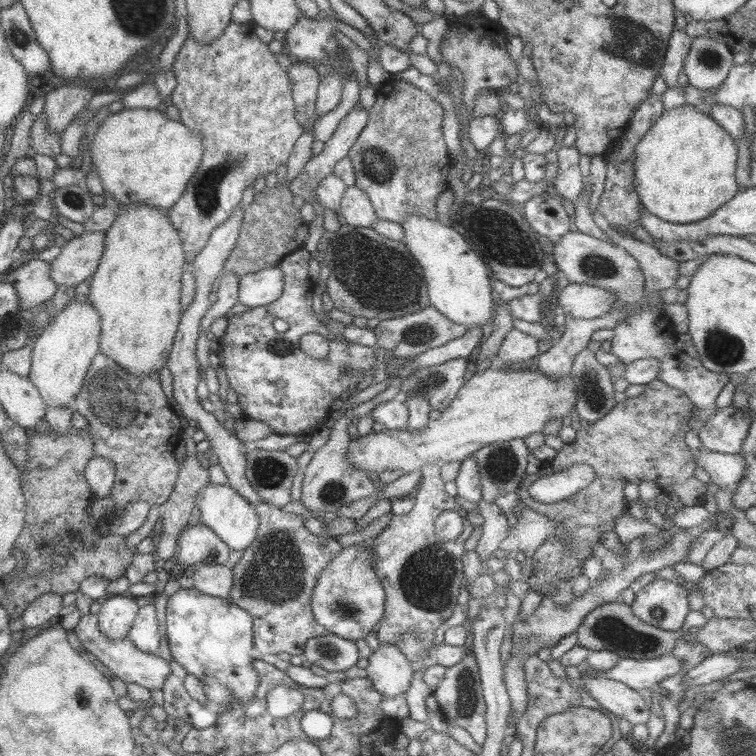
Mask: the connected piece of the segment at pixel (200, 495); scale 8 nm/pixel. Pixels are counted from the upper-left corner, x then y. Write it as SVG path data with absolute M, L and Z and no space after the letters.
M208 483L204 489L196 493L194 504L195 508L200 510L200 523L213 530L214 534L217 534L231 550L246 550L255 540L260 524L258 512L248 500L227 483L222 485Z

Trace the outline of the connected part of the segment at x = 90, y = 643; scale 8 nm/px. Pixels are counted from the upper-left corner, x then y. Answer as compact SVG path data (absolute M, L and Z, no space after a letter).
M82 614L73 630L86 652L92 654L98 662L102 662L112 672L113 676L118 676L122 682L143 686L148 690L160 690L164 685L164 681L166 681L166 677L172 673L170 661L159 655L138 650L138 647L134 646L134 643L128 637L118 640L105 637L99 629L96 614Z

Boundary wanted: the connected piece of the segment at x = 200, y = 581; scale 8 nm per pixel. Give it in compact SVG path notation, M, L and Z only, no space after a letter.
M200 563L188 571L194 580L194 588L211 597L227 599L234 583L232 566L204 565Z

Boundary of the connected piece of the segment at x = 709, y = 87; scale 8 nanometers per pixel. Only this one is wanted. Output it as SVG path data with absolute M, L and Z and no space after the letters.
M696 37L684 59L683 72L690 86L703 93L716 90L734 66L733 52L722 43L708 37Z

